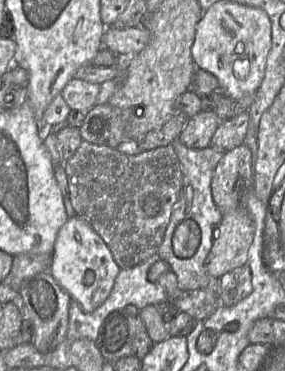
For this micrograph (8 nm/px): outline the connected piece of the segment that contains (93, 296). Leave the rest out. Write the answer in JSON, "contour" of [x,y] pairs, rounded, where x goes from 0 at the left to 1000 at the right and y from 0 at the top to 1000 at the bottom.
{"contour":[[[249,585],[211,615],[172,730],[214,774],[270,811],[295,836],[323,841],[375,806],[425,722],[361,644],[277,585]]]}

